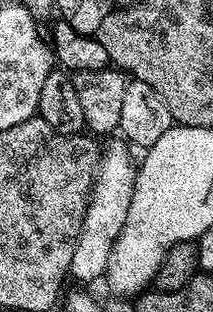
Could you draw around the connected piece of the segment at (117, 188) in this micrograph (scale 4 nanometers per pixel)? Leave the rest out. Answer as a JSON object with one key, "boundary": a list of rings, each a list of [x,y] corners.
{"boundary":[[[122,140],[119,141],[113,142],[108,149],[106,146],[99,162],[99,171],[95,175],[95,186],[91,188],[91,197],[87,201],[85,219],[81,235],[77,239],[77,247],[73,251],[70,272],[70,276],[76,277],[79,280],[76,282],[79,283],[95,281],[98,277],[100,280],[106,274],[113,243],[117,243],[117,235],[121,235],[121,227],[125,227],[125,215],[129,215],[137,169],[134,164],[131,166],[131,157],[127,154],[128,146]]]}

